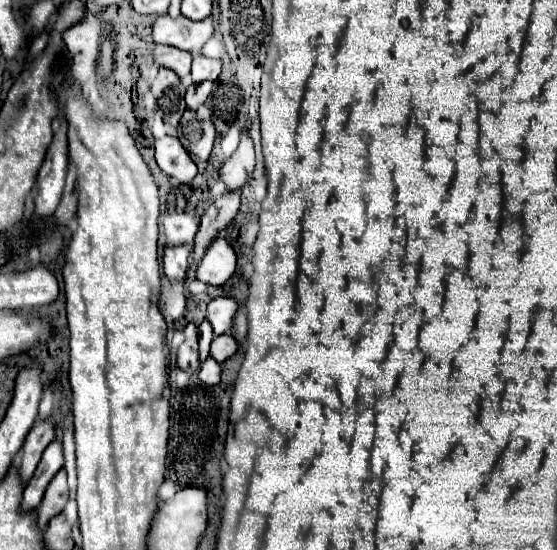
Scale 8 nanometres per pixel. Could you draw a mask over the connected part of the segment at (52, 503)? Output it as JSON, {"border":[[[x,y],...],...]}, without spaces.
{"border":[[[65,468],[59,470],[59,474],[55,474],[55,478],[49,482],[47,486],[47,492],[41,500],[41,504],[37,506],[37,512],[39,512],[39,526],[45,528],[47,522],[57,516],[65,504],[67,504],[67,498],[69,498],[69,488],[67,488],[67,472]]]}

